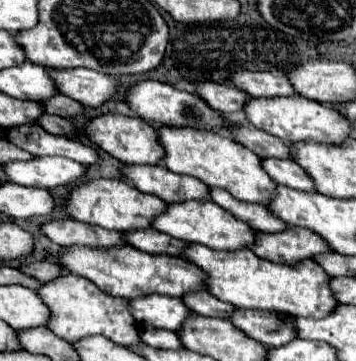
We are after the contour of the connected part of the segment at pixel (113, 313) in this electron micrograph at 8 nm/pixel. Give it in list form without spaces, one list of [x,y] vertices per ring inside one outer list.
[[[63,273],[53,281],[43,283],[37,293],[51,311],[47,327],[57,337],[75,343],[89,335],[103,335],[119,345],[141,345],[139,325],[127,307],[127,299],[111,297],[105,291],[99,291],[99,287],[95,287],[89,279],[83,279],[73,273]]]

